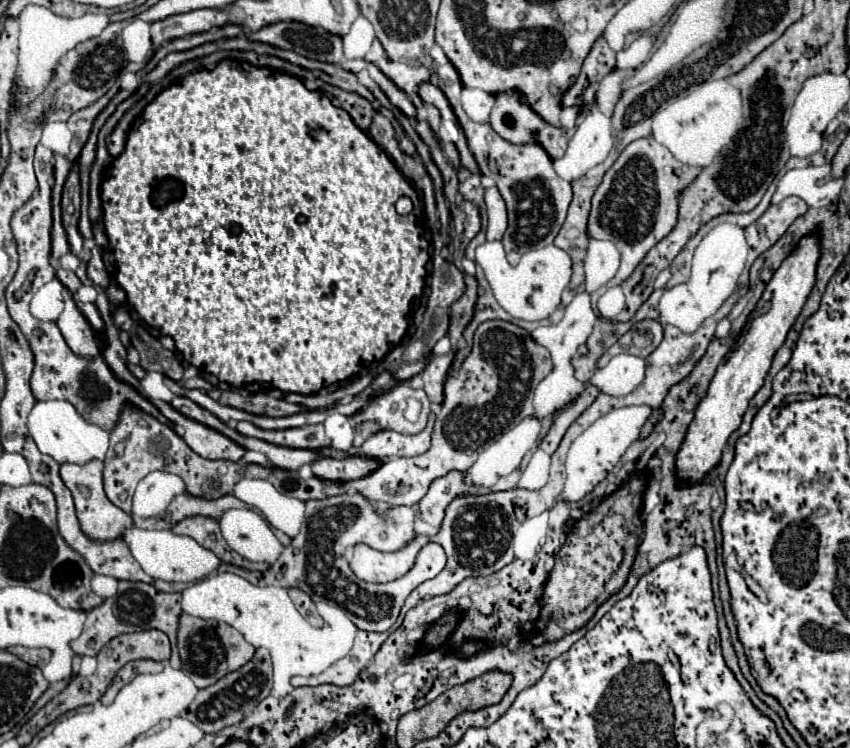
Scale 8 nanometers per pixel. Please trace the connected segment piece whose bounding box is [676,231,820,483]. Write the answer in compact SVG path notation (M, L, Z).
M814 231L814 235L804 235L798 241L798 247L794 247L794 251L790 251L790 255L778 267L778 271L774 271L756 309L750 313L744 335L734 343L726 359L718 365L710 389L702 399L702 403L698 405L696 417L688 427L688 435L676 455L676 471L682 481L688 483L702 481L702 477L720 463L720 455L722 449L726 447L730 433L740 427L748 401L762 387L764 377L772 365L774 353L782 347L786 333L794 325L802 305L806 303L814 287L818 255L820 255L818 231Z

